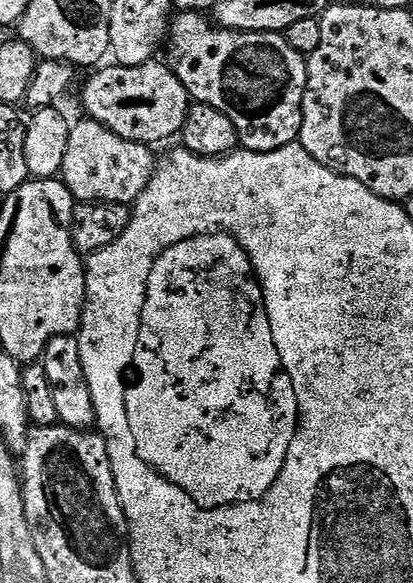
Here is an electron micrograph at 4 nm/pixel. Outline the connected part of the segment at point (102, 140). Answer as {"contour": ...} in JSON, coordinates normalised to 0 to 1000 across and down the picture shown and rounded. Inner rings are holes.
{"contour":[[[201,206],[172,218],[165,225],[165,252],[160,254],[160,274],[150,293],[150,310],[165,321],[177,341],[186,348],[211,350],[320,350],[349,331],[366,312],[383,276],[366,264],[361,252],[344,244],[317,244],[295,233],[286,233],[266,220],[257,220],[242,209]]]}

